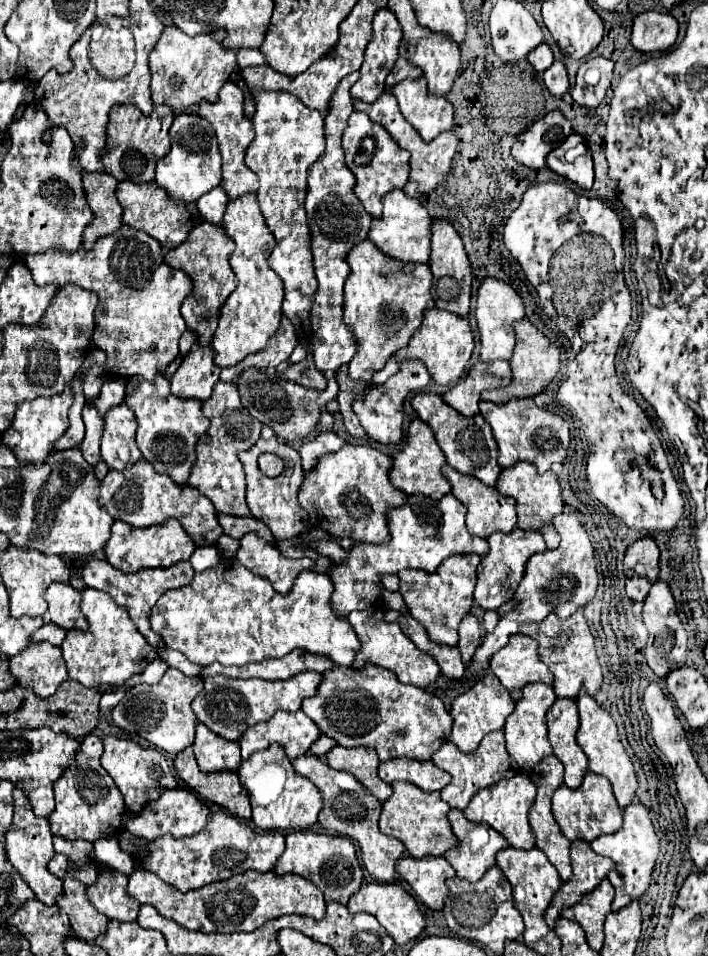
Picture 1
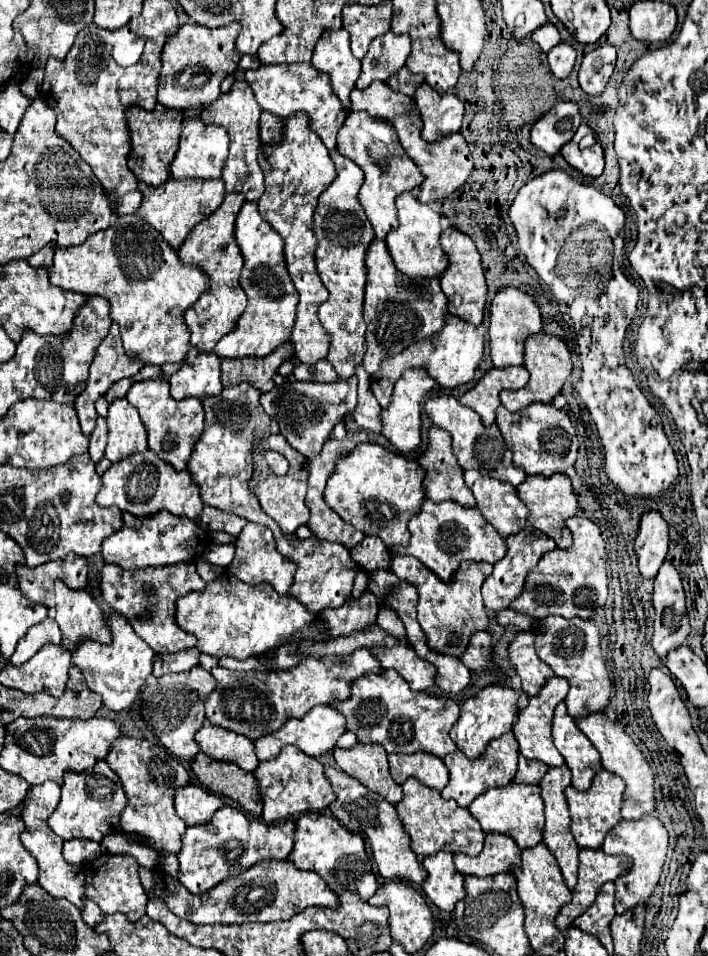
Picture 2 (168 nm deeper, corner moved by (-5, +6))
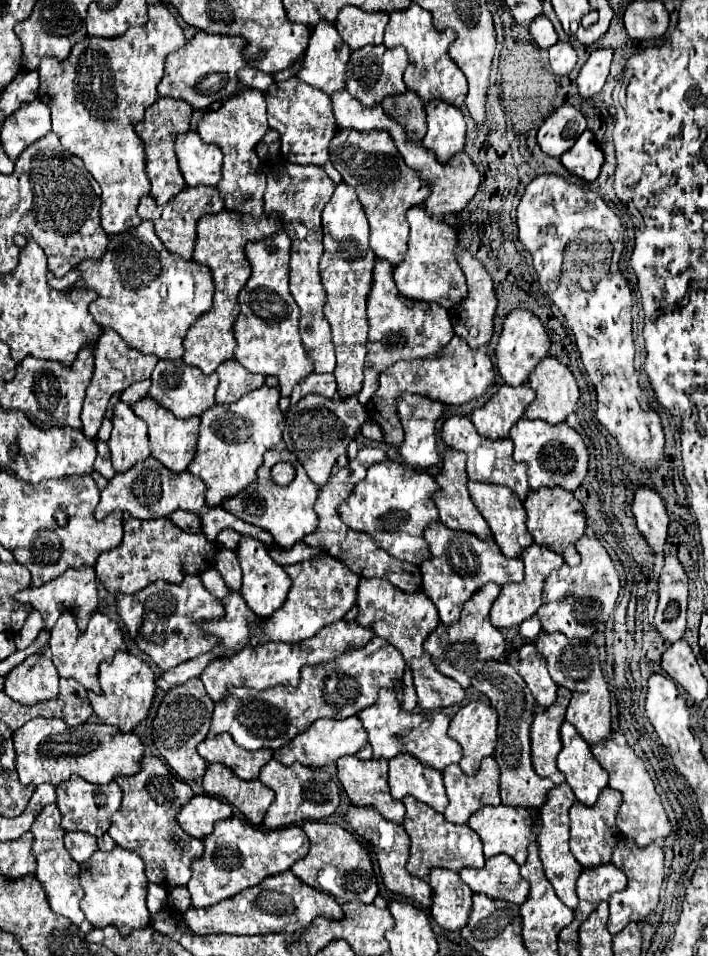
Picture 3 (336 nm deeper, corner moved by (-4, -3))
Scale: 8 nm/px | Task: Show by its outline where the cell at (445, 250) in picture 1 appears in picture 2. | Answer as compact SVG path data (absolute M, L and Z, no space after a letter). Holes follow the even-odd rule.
M450 227L442 233L440 243L442 243L442 249L446 251L446 255L450 257L450 269L440 279L442 291L450 301L448 303L450 313L472 325L480 325L484 319L484 305L486 305L486 279L484 279L484 271L480 265L480 253L468 235L464 235L462 231L458 231L454 227Z

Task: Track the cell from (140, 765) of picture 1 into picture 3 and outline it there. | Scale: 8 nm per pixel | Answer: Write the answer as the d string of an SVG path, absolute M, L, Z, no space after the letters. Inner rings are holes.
M145 756L141 760L141 770L133 776L115 778L115 782L123 790L123 802L117 814L111 818L109 836L125 850L137 852L145 862L145 874L149 882L161 884L171 890L173 886L187 884L189 862L193 856L199 856L203 850L201 840L187 836L177 824L179 808L193 796L193 790L187 782L179 780L171 768L155 756Z

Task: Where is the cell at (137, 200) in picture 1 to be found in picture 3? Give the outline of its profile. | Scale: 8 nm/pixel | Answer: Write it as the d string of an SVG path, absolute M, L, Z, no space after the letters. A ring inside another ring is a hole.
M195 186L195 188L183 188L173 200L169 200L167 204L157 204L153 196L143 196L141 204L139 204L139 216L143 220L151 220L155 226L155 234L161 238L161 242L165 244L165 248L171 254L177 254L185 260L191 260L193 256L193 246L195 246L195 226L197 220L205 214L215 214L223 208L223 200L221 194L215 188L209 186Z

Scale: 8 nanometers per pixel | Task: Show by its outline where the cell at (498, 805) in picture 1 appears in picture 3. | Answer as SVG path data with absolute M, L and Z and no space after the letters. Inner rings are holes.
M483 806L469 818L469 826L479 834L483 842L485 858L491 858L495 854L507 854L511 856L519 866L527 860L527 848L541 832L541 814L539 810L525 808L525 806Z

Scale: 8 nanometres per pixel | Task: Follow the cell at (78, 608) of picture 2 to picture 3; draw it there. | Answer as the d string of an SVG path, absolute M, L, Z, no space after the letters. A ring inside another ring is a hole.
M65 610L51 630L49 648L51 648L51 660L61 678L75 678L85 688L99 690L99 682L97 682L99 662L111 662L113 654L117 650L125 650L125 644L123 644L123 634L121 634L119 626L115 622L111 622L105 614L93 612L89 618L89 626L83 632L77 628L75 616L69 610Z

